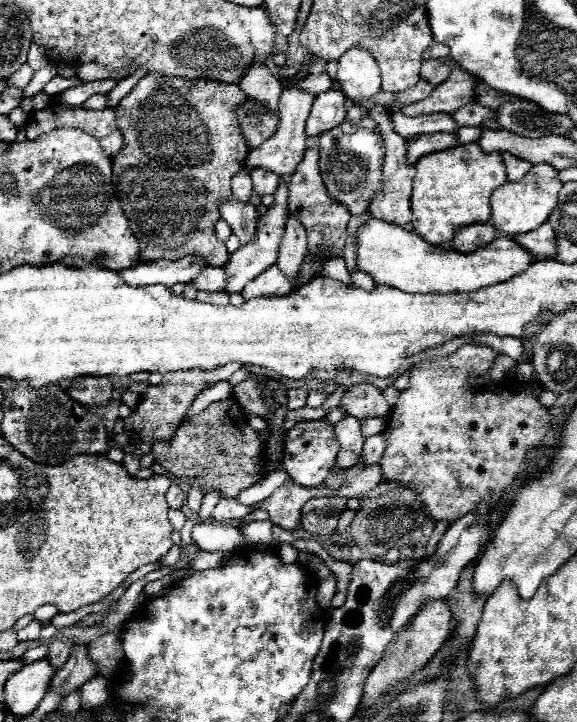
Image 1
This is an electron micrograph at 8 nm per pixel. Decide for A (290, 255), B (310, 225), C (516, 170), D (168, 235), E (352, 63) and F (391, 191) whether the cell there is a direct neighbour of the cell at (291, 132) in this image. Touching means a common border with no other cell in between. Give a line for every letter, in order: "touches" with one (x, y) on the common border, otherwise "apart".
A: apart
B: touches (296, 166)
C: apart
D: touches (246, 156)
E: apart
F: apart

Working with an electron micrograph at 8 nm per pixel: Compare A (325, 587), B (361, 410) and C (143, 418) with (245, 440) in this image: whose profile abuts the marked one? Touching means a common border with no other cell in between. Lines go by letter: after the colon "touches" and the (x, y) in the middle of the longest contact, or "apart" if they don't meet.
A: apart
B: apart
C: touches (169, 437)

